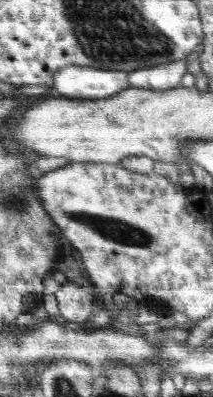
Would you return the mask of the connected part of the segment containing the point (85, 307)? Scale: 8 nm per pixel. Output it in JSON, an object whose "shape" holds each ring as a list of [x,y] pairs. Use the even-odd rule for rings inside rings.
{"shape":[[[67,281],[56,292],[61,319],[71,323],[88,323],[95,315],[95,303],[87,286]]]}

